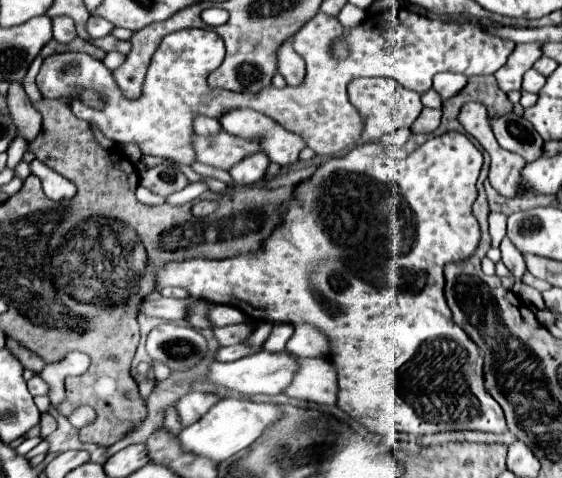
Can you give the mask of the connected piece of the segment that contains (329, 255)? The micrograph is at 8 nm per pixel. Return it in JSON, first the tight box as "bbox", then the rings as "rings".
{"bbox":[156,132,506,436],"rings":[[[448,132],[428,140],[426,144],[420,146],[420,150],[410,154],[406,160],[394,160],[392,156],[388,156],[386,146],[382,144],[362,144],[350,150],[342,158],[330,158],[312,174],[312,178],[304,180],[304,186],[300,186],[300,194],[296,194],[292,200],[292,206],[284,210],[282,224],[276,226],[276,230],[262,242],[262,248],[258,252],[238,254],[222,260],[196,258],[186,262],[170,262],[168,266],[164,266],[164,270],[158,270],[156,288],[162,290],[164,286],[182,286],[194,298],[202,298],[216,304],[236,302],[236,306],[254,320],[274,320],[274,322],[292,322],[292,324],[308,322],[318,326],[332,342],[330,360],[336,364],[338,386],[340,386],[338,406],[372,432],[378,432],[382,436],[390,432],[434,434],[440,430],[484,430],[496,434],[504,432],[506,430],[504,412],[484,388],[484,370],[482,370],[484,360],[480,356],[480,350],[468,338],[468,334],[454,324],[452,312],[444,298],[444,266],[448,262],[464,262],[474,254],[474,250],[480,244],[480,228],[476,228],[476,218],[472,214],[472,204],[478,196],[476,180],[480,176],[480,168],[482,168],[482,152],[460,132]]]}

